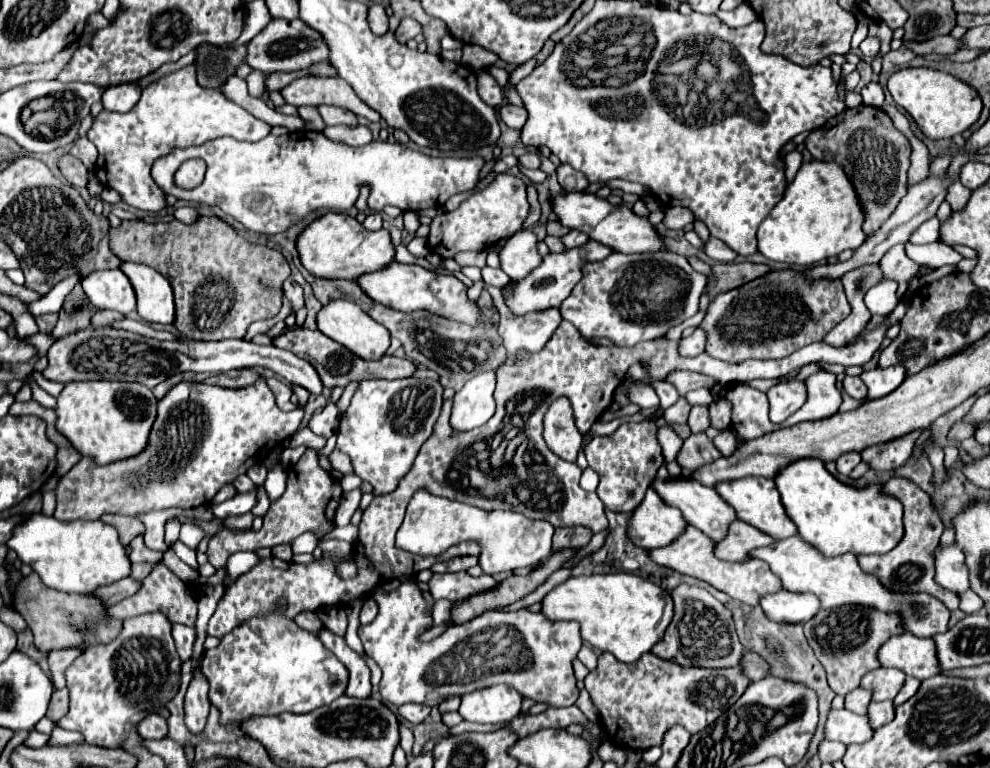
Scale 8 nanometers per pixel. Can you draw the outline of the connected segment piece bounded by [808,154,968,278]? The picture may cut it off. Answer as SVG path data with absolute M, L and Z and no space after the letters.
M962 154L962 156L956 156L954 160L952 160L952 164L950 164L950 168L948 168L948 178L936 178L936 176L928 176L926 180L922 180L922 182L918 182L918 184L914 184L914 186L910 186L910 190L908 190L908 194L900 200L900 204L898 204L898 208L894 210L894 214L884 222L884 226L872 236L872 238L868 238L858 250L854 250L854 256L850 258L850 260L846 260L846 262L838 262L838 264L824 264L824 266L814 266L814 268L810 268L808 272L810 272L810 276L814 276L814 278L840 278L844 272L848 272L848 270L854 270L854 268L858 268L860 264L872 264L872 262L880 262L880 258L894 246L894 244L904 244L904 242L908 242L908 238L910 238L910 234L922 224L922 222L926 222L928 218L932 218L934 214L936 214L936 210L938 210L938 206L940 206L940 202L944 200L944 196L946 196L946 186L948 186L948 180L954 180L954 178L958 178L958 170L960 170L960 166L962 164L966 164L968 162L968 158Z

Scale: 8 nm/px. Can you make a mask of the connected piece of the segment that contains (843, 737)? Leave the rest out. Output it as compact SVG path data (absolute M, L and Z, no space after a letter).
M830 710L824 726L824 738L838 740L844 744L866 742L872 734L874 730L870 728L868 718L852 714L850 710Z

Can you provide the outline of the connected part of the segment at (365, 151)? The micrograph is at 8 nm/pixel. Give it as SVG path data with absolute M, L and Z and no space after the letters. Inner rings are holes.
M304 130L286 136L268 134L258 142L216 138L202 146L176 148L152 164L152 180L162 192L172 194L178 200L218 206L246 230L278 234L304 220L312 210L352 210L358 200L358 184L362 182L370 184L368 206L376 212L388 204L398 206L400 210L442 208L452 194L476 186L482 166L482 158L430 158L418 150L382 140L352 148L330 142L322 132ZM190 158L202 158L206 162L206 176L200 186L180 190L174 186L172 176L178 166Z

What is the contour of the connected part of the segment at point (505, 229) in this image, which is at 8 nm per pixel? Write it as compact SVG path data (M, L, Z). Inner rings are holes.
M498 174L490 186L464 200L456 210L438 214L430 224L428 246L442 258L452 258L462 250L486 250L498 240L522 230L524 220L530 214L530 202L526 198L526 184L518 176Z

